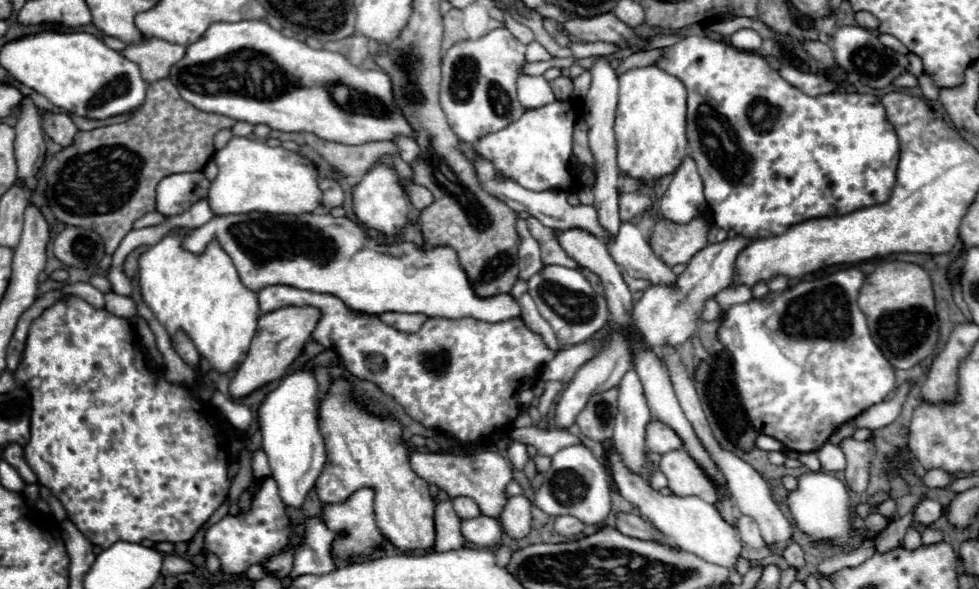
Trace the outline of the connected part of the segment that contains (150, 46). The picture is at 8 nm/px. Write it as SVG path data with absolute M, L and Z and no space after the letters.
M141 38L139 42L129 44L121 54L127 60L137 62L141 66L143 78L151 84L167 78L169 68L185 54L185 46L171 44L159 38Z

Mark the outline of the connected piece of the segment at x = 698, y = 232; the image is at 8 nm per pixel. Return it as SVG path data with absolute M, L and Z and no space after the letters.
M699 216L689 224L669 224L669 220L659 218L651 230L649 244L667 266L685 264L709 244L711 226L713 222L707 216Z

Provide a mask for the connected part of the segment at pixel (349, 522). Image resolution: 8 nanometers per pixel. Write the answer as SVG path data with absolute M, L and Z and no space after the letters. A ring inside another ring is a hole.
M371 488L357 490L349 500L345 500L341 504L325 504L323 516L325 516L325 524L327 524L329 530L333 530L333 532L345 530L347 532L347 536L335 538L335 542L333 542L333 550L339 556L355 556L355 554L361 554L361 552L371 552L383 540L379 528L375 526L375 516L373 516L373 490Z

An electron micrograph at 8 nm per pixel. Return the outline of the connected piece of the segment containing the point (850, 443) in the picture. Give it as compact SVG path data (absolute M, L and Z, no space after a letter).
M851 436L845 438L839 446L847 458L845 482L853 492L863 494L869 482L869 462L873 458L873 446L867 442L857 442Z

